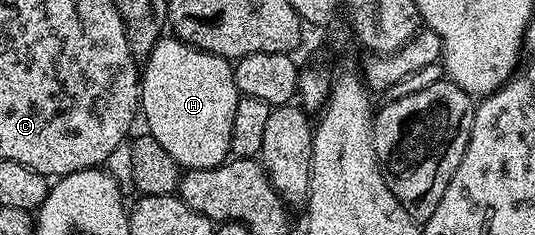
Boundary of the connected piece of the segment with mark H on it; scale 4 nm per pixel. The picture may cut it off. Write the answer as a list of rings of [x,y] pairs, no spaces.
[[[164,35],[153,46],[141,68],[141,116],[147,119],[146,131],[178,163],[180,169],[216,168],[228,159],[233,134],[233,110],[237,110],[240,95],[235,85],[232,61],[223,56],[202,52],[184,44],[174,35]]]

